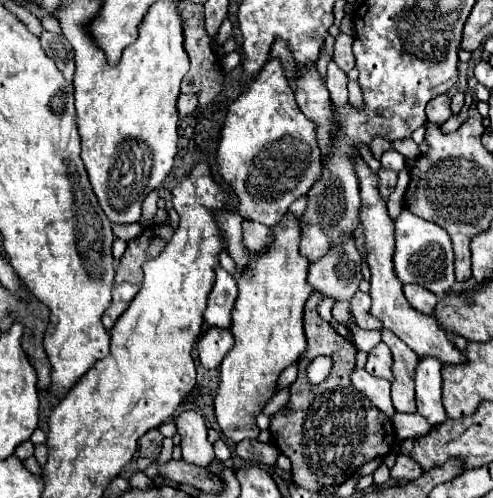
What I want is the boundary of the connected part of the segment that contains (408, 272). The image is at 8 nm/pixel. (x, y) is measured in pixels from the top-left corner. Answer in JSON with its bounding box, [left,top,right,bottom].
[393,206,455,296]

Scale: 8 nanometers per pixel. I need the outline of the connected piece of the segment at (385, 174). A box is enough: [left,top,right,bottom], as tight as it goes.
[379,168,397,200]

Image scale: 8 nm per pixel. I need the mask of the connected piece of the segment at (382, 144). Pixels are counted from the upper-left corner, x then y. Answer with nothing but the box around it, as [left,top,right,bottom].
[370,137,393,160]

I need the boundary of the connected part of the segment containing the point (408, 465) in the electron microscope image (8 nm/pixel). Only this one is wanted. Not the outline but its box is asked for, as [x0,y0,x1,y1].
[391,454,423,480]

